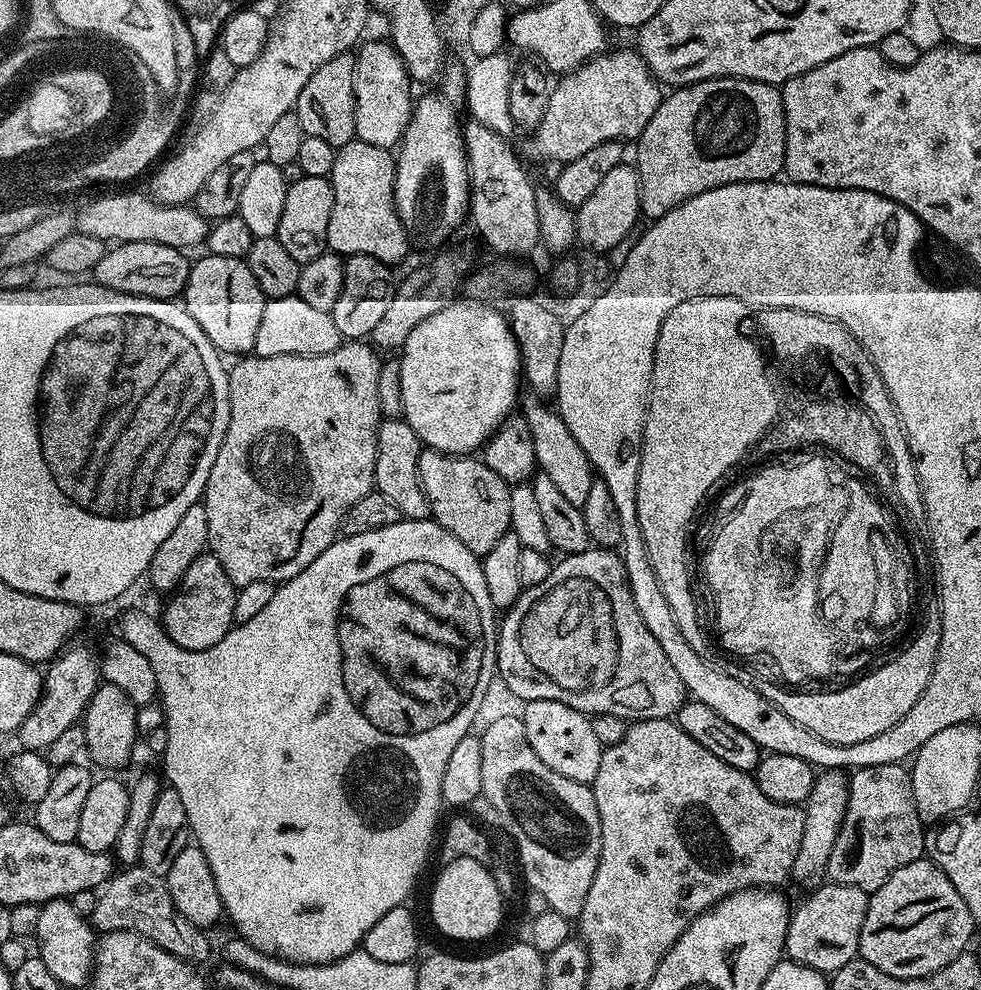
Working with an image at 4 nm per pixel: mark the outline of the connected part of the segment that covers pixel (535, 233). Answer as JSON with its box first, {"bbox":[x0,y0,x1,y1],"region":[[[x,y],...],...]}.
{"bbox":[463,119,541,258],"region":[[[469,119],[463,125],[464,149],[468,155],[468,186],[470,189],[470,224],[497,252],[500,258],[524,258],[532,247],[541,243],[538,213],[535,206],[537,185],[532,184],[526,169],[520,165],[516,152],[490,126]]]}

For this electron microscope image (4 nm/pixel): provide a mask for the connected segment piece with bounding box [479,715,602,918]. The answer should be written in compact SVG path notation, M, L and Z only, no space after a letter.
M519 715L500 716L490 721L479 737L482 742L482 796L508 823L508 832L516 839L520 864L528 879L527 887L542 894L551 911L569 918L579 917L582 906L586 906L586 894L590 894L590 882L594 882L602 850L602 826L591 787L570 778L562 778L562 774L554 774L554 770L550 770L550 766L546 766L546 762L534 754L526 738L524 721Z

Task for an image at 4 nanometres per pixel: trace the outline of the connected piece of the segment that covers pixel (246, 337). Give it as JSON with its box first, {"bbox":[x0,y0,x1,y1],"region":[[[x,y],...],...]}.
{"bbox":[182,254,266,354],"region":[[[204,254],[188,270],[188,281],[182,293],[182,303],[190,318],[202,326],[206,338],[221,353],[248,354],[256,347],[258,326],[262,323],[262,310],[266,303],[264,291],[258,286],[247,259],[222,258]]]}

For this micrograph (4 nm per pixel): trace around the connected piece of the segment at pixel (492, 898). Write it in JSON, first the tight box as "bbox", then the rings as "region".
{"bbox":[432,858,504,940],"region":[[[458,858],[443,865],[440,877],[432,888],[432,920],[444,936],[452,940],[484,940],[500,928],[500,919],[504,916],[504,900],[500,897],[500,888],[494,877],[488,873],[488,864],[480,864],[474,858]]]}

